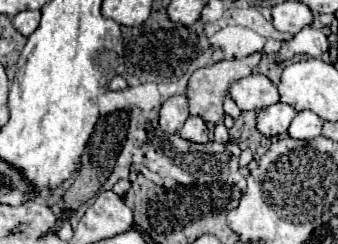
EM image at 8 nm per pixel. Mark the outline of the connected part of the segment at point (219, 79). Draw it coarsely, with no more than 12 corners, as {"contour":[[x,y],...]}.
{"contour":[[262,54],[222,60],[190,76],[190,116],[224,120],[232,82],[250,76]]}

